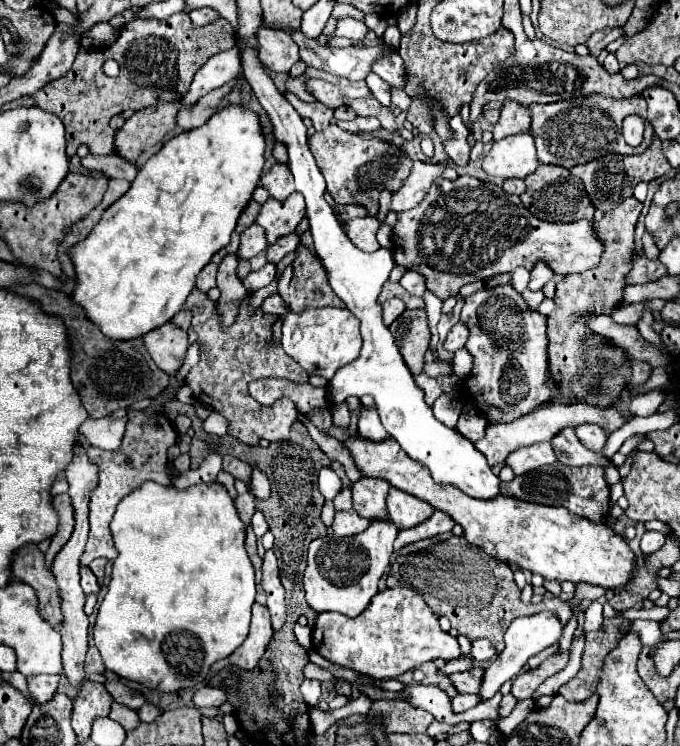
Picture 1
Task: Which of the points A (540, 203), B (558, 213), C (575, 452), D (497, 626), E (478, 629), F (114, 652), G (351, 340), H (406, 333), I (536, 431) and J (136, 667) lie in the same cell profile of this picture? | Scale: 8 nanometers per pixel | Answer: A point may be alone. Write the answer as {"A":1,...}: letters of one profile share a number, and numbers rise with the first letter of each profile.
{"A":1,"B":1,"C":2,"D":3,"E":3,"F":4,"G":5,"H":6,"I":7,"J":4}

